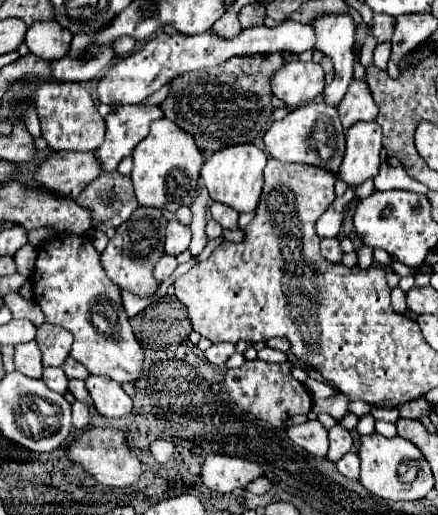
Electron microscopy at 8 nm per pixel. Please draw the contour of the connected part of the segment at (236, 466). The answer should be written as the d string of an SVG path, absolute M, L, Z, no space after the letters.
M209 455L201 467L201 481L217 493L231 493L237 487L247 487L255 477L263 475L257 463L229 455Z

